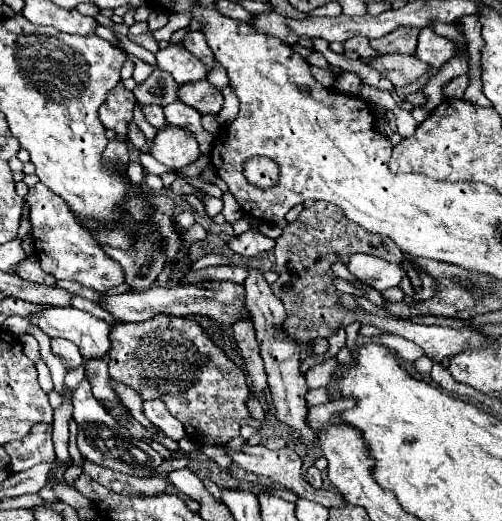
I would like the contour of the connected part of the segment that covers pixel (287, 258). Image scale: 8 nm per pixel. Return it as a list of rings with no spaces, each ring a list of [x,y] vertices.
[[[317,201],[313,207],[303,209],[299,219],[283,229],[275,245],[279,279],[271,285],[271,291],[285,305],[287,319],[283,321],[281,331],[287,337],[293,337],[295,341],[299,341],[299,345],[305,345],[317,337],[327,339],[341,327],[345,309],[339,303],[335,285],[331,283],[335,277],[331,265],[335,261],[347,263],[355,253],[369,253],[391,263],[399,263],[403,259],[403,253],[389,237],[379,237],[369,233],[367,229],[361,229],[359,225],[349,221],[345,213],[337,209],[337,205],[327,201]]]

